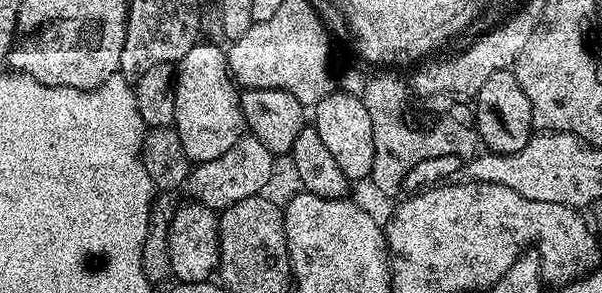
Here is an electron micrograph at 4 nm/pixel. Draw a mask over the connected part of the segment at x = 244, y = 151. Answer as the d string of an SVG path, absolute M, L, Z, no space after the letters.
M243 135L237 140L235 147L219 155L219 159L194 164L185 180L183 193L186 193L186 198L198 201L211 210L224 211L239 203L239 199L258 196L264 190L261 188L273 177L273 161L274 153L263 147L259 139Z

